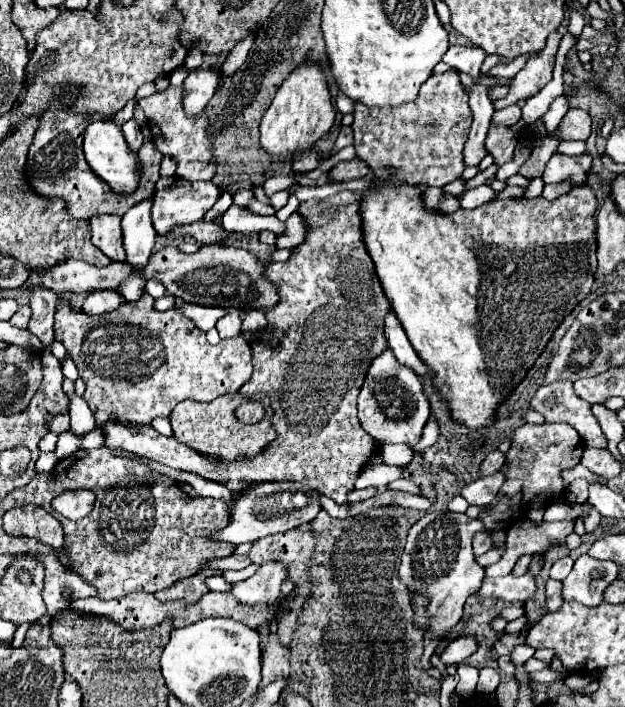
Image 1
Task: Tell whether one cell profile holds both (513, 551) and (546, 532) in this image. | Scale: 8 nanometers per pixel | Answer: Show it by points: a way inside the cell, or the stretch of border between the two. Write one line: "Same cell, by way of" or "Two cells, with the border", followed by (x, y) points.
Same cell, by way of (526, 538)

